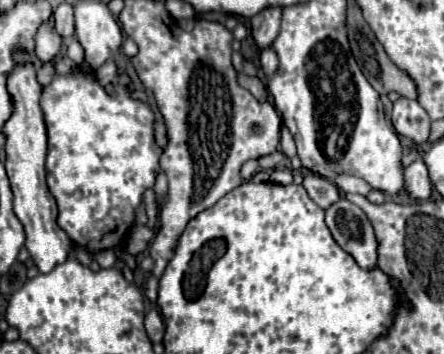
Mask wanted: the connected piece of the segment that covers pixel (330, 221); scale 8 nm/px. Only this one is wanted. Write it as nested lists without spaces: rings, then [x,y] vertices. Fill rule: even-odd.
[[[341,197],[325,211],[325,223],[343,251],[353,255],[361,269],[377,267],[377,237],[365,211]]]

